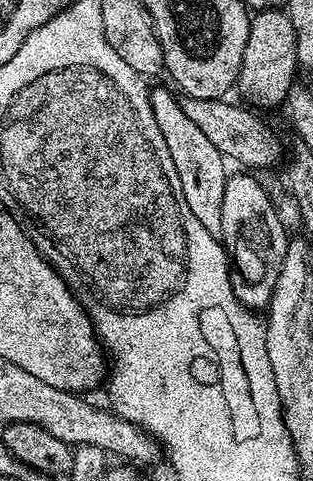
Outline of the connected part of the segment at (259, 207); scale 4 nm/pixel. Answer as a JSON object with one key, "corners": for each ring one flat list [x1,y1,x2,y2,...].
{"corners":[[231,174,222,194,222,233,220,242,226,249,232,271,239,280,235,282,234,296,251,309,264,309,270,304,274,278,282,264,288,242,287,224,278,216,275,200,270,200,265,189,253,179,253,174]]}

